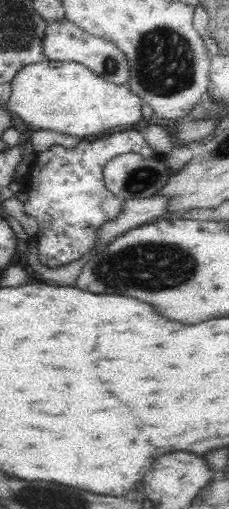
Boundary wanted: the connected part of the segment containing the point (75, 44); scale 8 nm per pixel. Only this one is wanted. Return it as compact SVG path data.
M65 18L45 21L45 25L46 31L41 41L43 58L47 58L50 61L80 63L88 67L98 77L110 83L118 85L128 83L130 75L129 62L122 54L122 51L115 47L113 43L84 31L84 29L77 27Z

